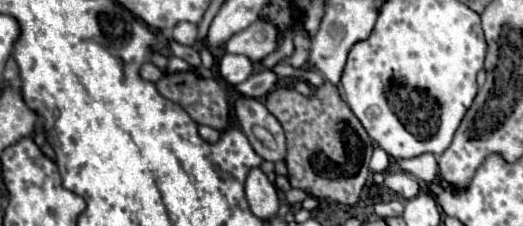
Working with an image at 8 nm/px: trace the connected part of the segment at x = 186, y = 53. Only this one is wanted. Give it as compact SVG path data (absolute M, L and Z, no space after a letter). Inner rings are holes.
M170 40L170 50L172 50L172 54L174 54L174 56L178 56L178 58L186 60L186 62L188 62L188 64L192 64L194 68L198 68L198 66L200 66L200 54L198 54L198 50L196 50L196 48L192 48L192 46L182 46L182 44L178 44L178 42Z

